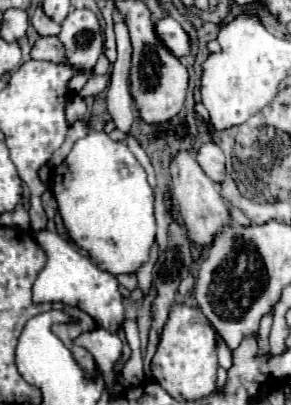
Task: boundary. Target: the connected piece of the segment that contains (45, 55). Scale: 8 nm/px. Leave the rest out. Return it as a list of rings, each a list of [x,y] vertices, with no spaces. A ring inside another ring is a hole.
[[[40,36],[34,46],[30,56],[34,60],[50,60],[50,62],[62,62],[64,60],[64,48],[56,36]]]

